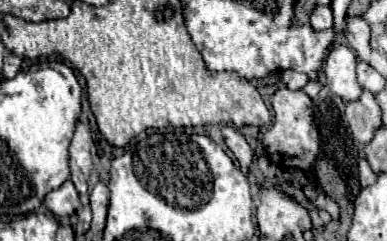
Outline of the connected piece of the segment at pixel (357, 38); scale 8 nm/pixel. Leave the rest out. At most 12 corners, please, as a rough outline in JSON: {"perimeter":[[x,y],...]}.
{"perimeter":[[350,17],[346,41],[362,61],[370,57],[370,27]]}

